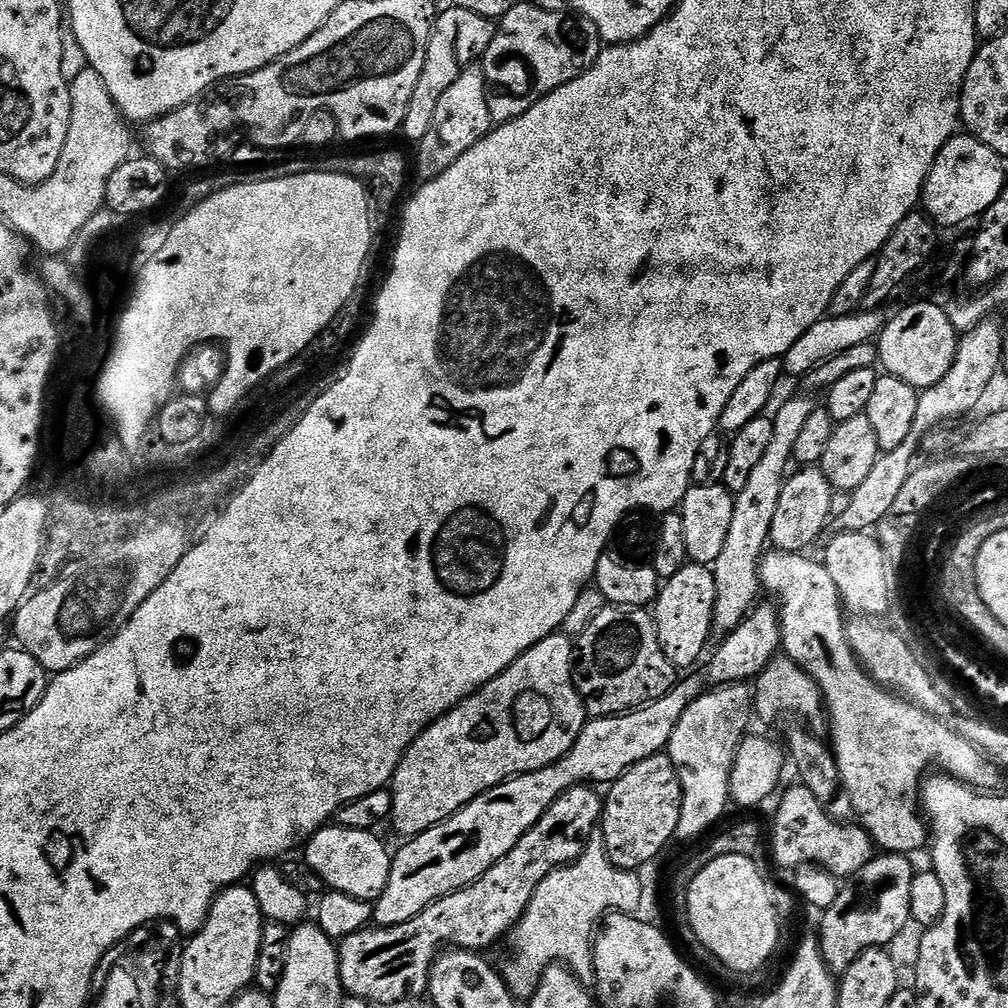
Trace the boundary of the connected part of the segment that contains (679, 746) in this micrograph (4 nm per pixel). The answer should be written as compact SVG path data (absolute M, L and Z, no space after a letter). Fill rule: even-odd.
M725 684L723 688L714 688L690 702L686 714L678 718L666 754L674 762L674 770L678 770L682 782L682 814L676 827L679 839L692 840L703 832L711 833L730 807L731 772L739 746L749 735L751 720L754 720L754 696L748 684Z

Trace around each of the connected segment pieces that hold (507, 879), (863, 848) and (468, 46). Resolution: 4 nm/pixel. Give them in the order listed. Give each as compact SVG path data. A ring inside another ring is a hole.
M581 786L579 788L571 788L566 790L555 802L550 806L550 810L546 810L546 814L542 814L542 818L538 818L538 822L532 829L524 835L518 842L518 846L514 846L514 850L510 850L510 854L506 854L506 858L502 858L494 866L490 866L490 870L486 870L486 874L482 878L478 878L468 888L458 890L454 894L450 894L446 898L442 898L438 902L434 902L426 910L422 910L422 914L418 914L414 918L410 918L410 922L402 922L402 926L390 926L389 928L378 928L369 926L363 928L360 932L350 934L346 939L339 941L338 951L340 953L340 977L342 978L342 986L345 993L349 997L357 996L360 1000L369 1000L372 1004L400 1004L403 1000L412 1000L415 996L424 996L428 991L428 975L432 973L432 963L436 961L442 949L447 946L449 949L466 948L470 952L480 952L488 948L491 944L496 944L504 935L511 933L516 925L520 923L520 919L524 916L526 906L530 906L530 898L534 898L534 890L538 886L538 882L542 882L542 878L546 878L546 874L550 874L554 870L558 870L562 866L572 864L579 858L588 848L588 840L593 836L594 829L599 825L600 818L604 814L604 802L601 793L595 787Z
M793 783L793 788L785 787L776 808L776 817L770 828L770 856L773 856L784 868L799 870L805 866L825 868L831 876L837 878L855 878L873 858L872 837L865 828L852 822L841 822L832 817L827 807L810 794L803 784Z
M451 6L445 8L445 12L441 11L432 22L430 42L426 46L426 62L422 62L422 75L418 78L418 86L414 86L414 95L410 98L410 106L406 106L402 136L412 142L426 138L426 134L432 128L434 110L438 110L438 102L442 99L442 94L446 94L446 89L457 80L458 74L462 74L464 68L473 67L486 54L497 30L497 25L493 21L482 18L482 14L473 14L471 10L462 10Z

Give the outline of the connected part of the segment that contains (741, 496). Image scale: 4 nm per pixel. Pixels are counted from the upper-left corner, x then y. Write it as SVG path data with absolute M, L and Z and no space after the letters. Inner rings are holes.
M788 400L774 412L774 434L766 445L766 454L758 461L757 468L750 473L746 487L735 493L734 518L730 521L725 546L722 554L718 554L718 558L710 566L714 574L714 587L718 589L712 623L717 633L727 634L736 629L761 599L760 562L770 544L770 526L774 522L774 513L778 511L778 498L784 489L788 464L793 463L794 442L810 419L813 407L813 401Z

